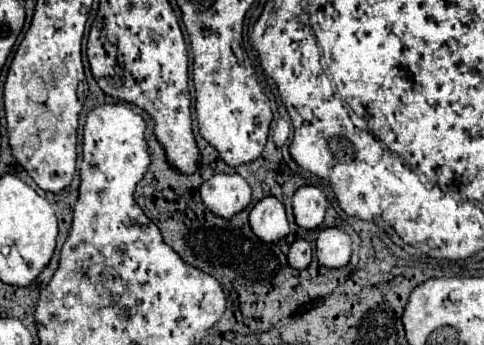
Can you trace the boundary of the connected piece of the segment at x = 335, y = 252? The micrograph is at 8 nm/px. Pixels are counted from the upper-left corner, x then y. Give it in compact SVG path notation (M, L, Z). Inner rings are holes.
M322 229L316 239L316 257L328 269L346 267L352 253L350 237L340 229Z

